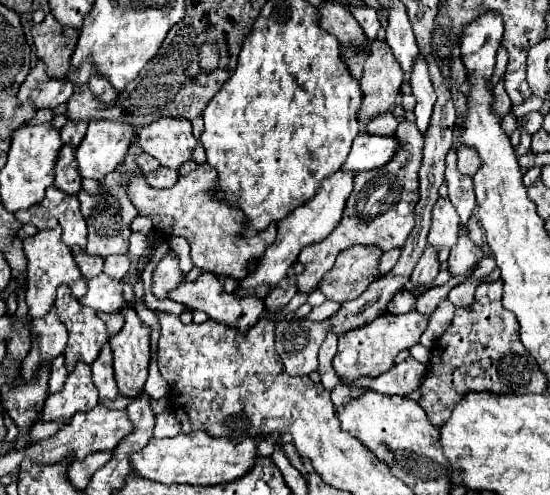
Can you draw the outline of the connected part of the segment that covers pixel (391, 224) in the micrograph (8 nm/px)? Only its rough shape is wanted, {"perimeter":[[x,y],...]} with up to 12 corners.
{"perimeter":[[397,128],[401,152],[355,176],[337,228],[305,246],[309,294],[339,252],[401,248],[415,226],[423,134]]}

